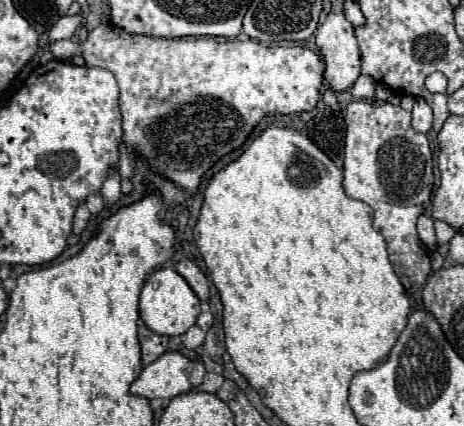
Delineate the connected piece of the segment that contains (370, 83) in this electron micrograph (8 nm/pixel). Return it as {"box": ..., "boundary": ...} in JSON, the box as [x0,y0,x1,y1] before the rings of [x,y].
{"box":[350,76,376,98],"boundary":[[[360,76],[356,80],[356,84],[350,88],[350,94],[354,98],[374,98],[374,88],[376,88],[376,80],[372,76]]]}

